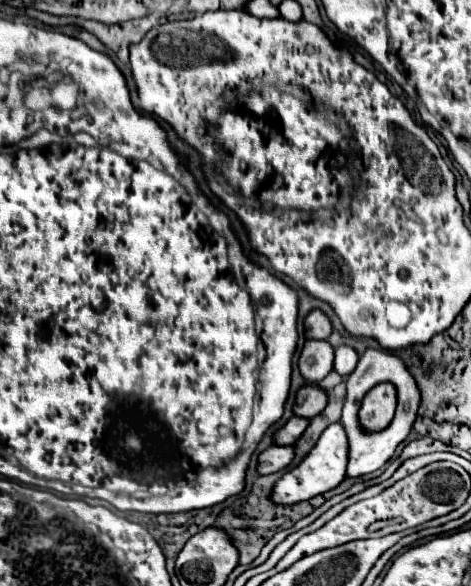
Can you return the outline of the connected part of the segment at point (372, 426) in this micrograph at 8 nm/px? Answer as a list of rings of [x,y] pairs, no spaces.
[[[389,382],[369,390],[359,408],[359,424],[365,432],[379,432],[389,426],[395,412],[395,386]]]

